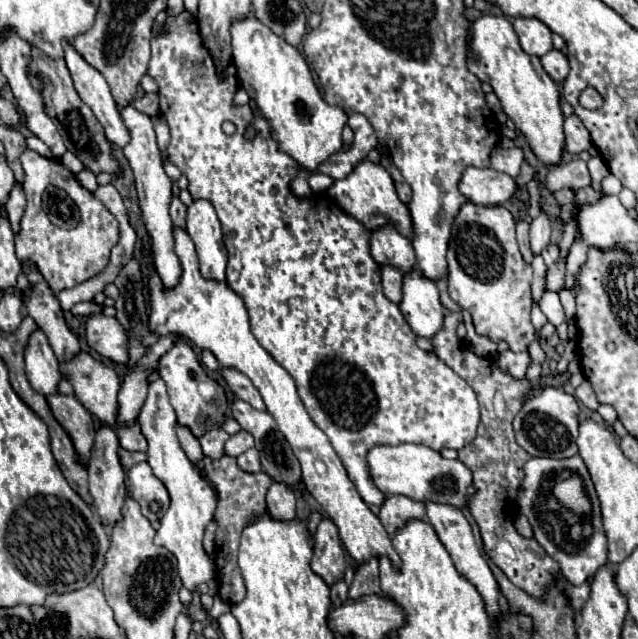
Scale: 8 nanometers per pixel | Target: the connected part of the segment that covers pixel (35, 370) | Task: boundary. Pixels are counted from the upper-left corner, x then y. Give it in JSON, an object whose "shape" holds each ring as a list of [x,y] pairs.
{"shape":[[[39,328],[29,334],[25,346],[25,364],[27,364],[27,378],[37,392],[41,392],[43,396],[57,392],[61,372],[57,366],[57,358],[49,346],[49,340]]]}

